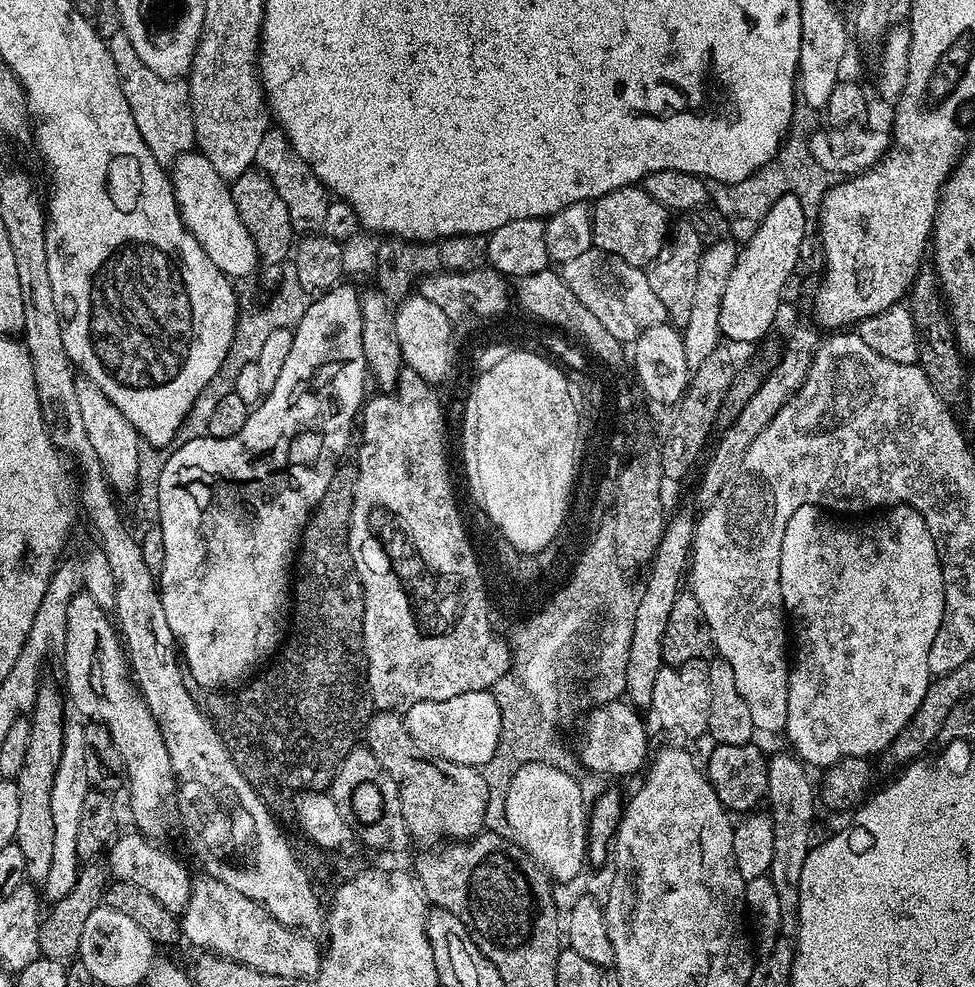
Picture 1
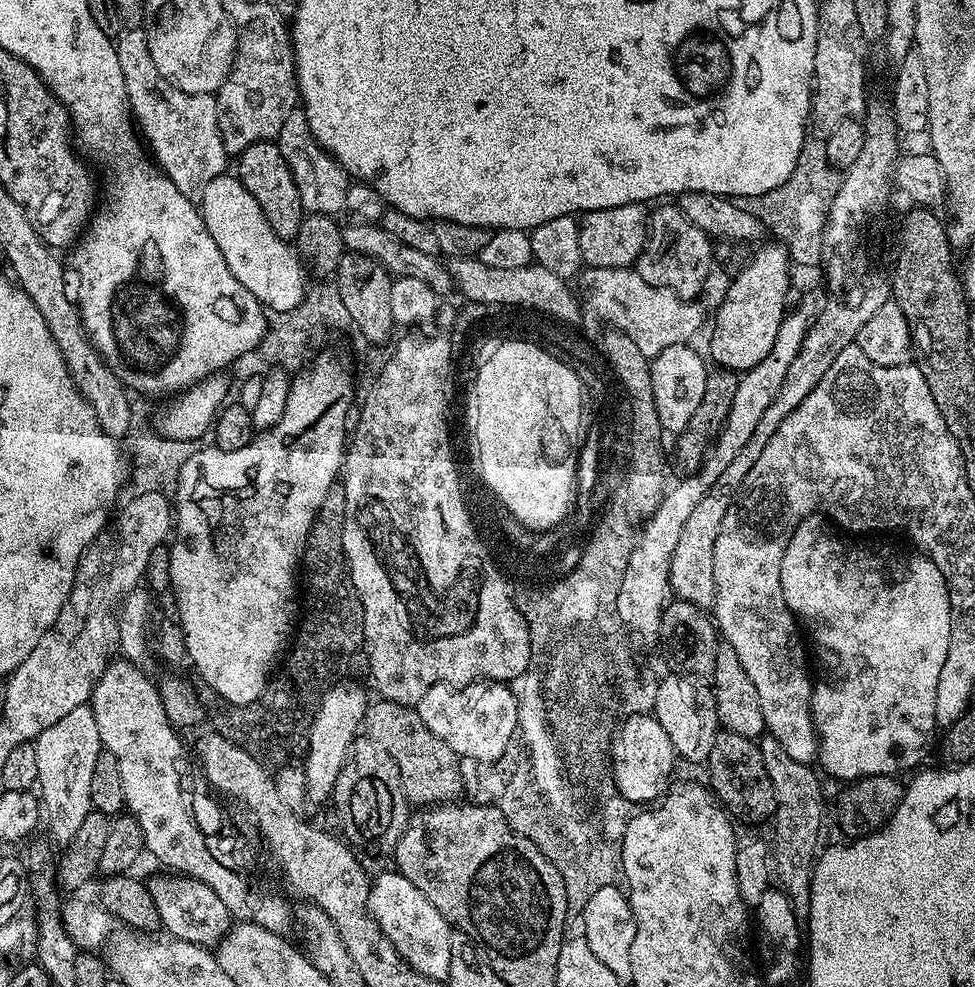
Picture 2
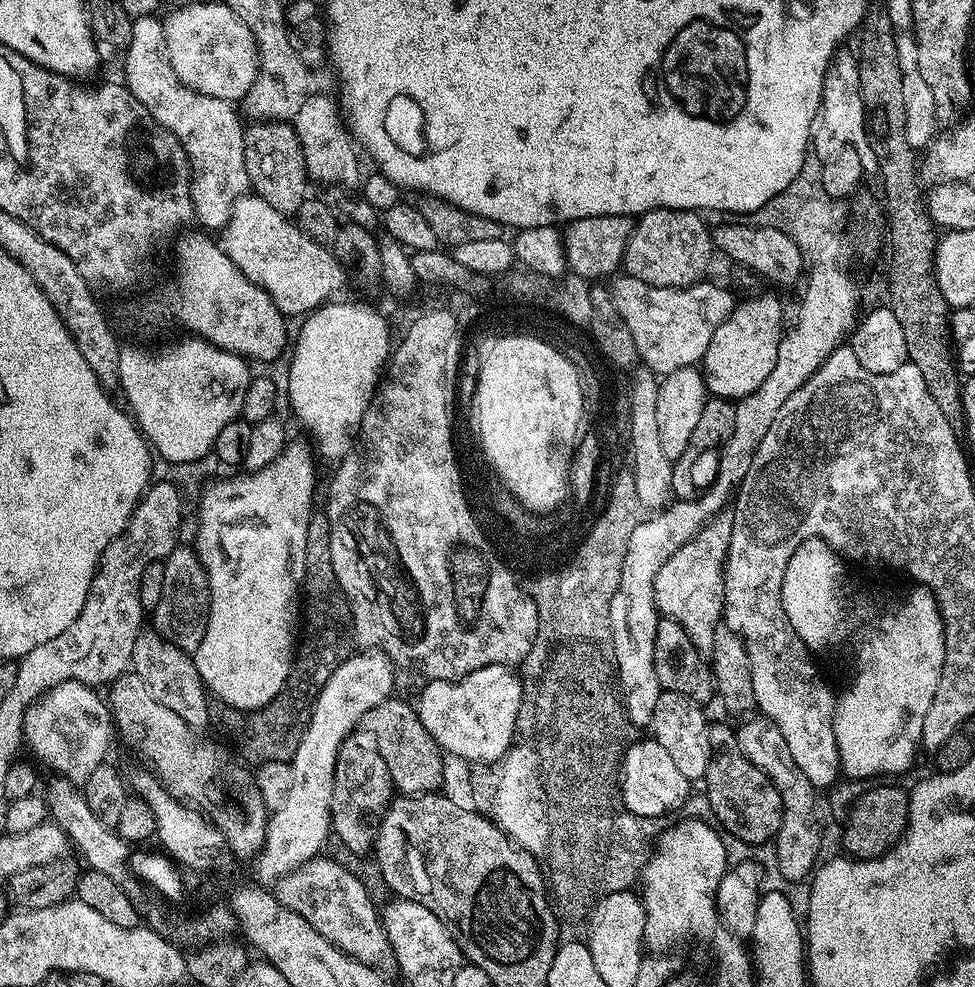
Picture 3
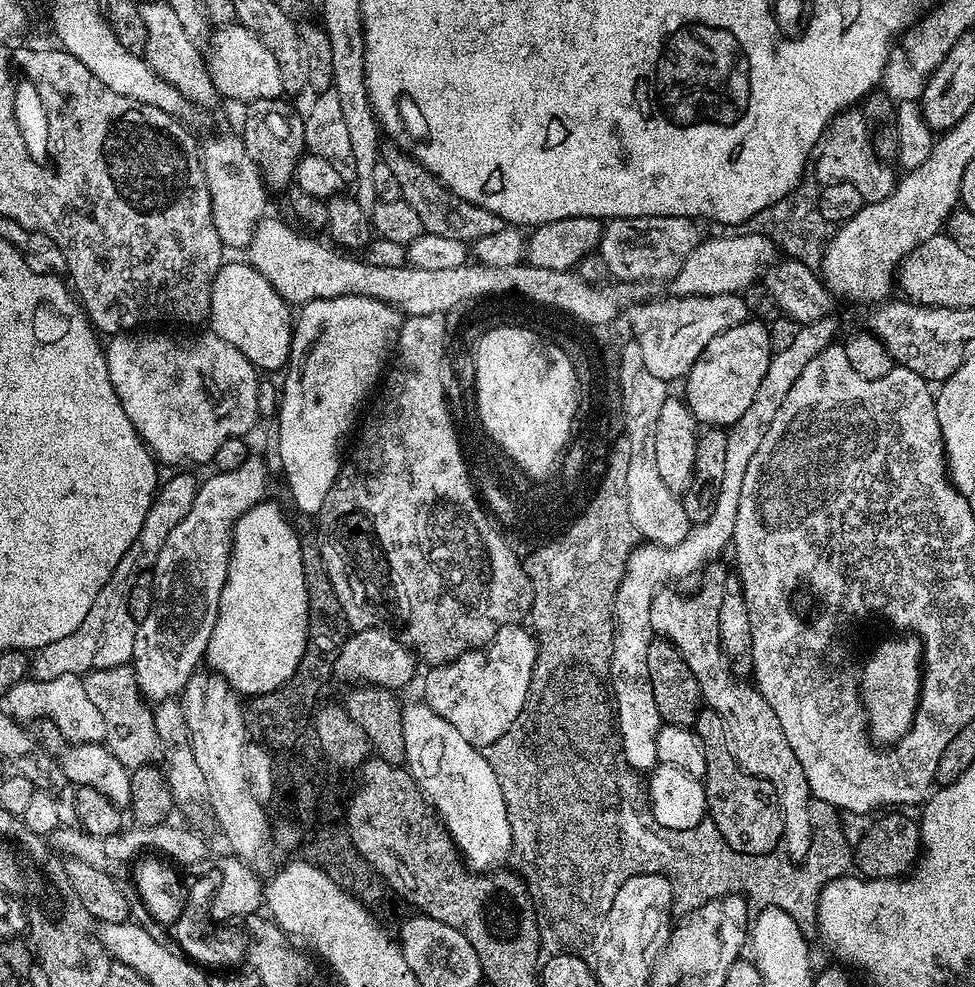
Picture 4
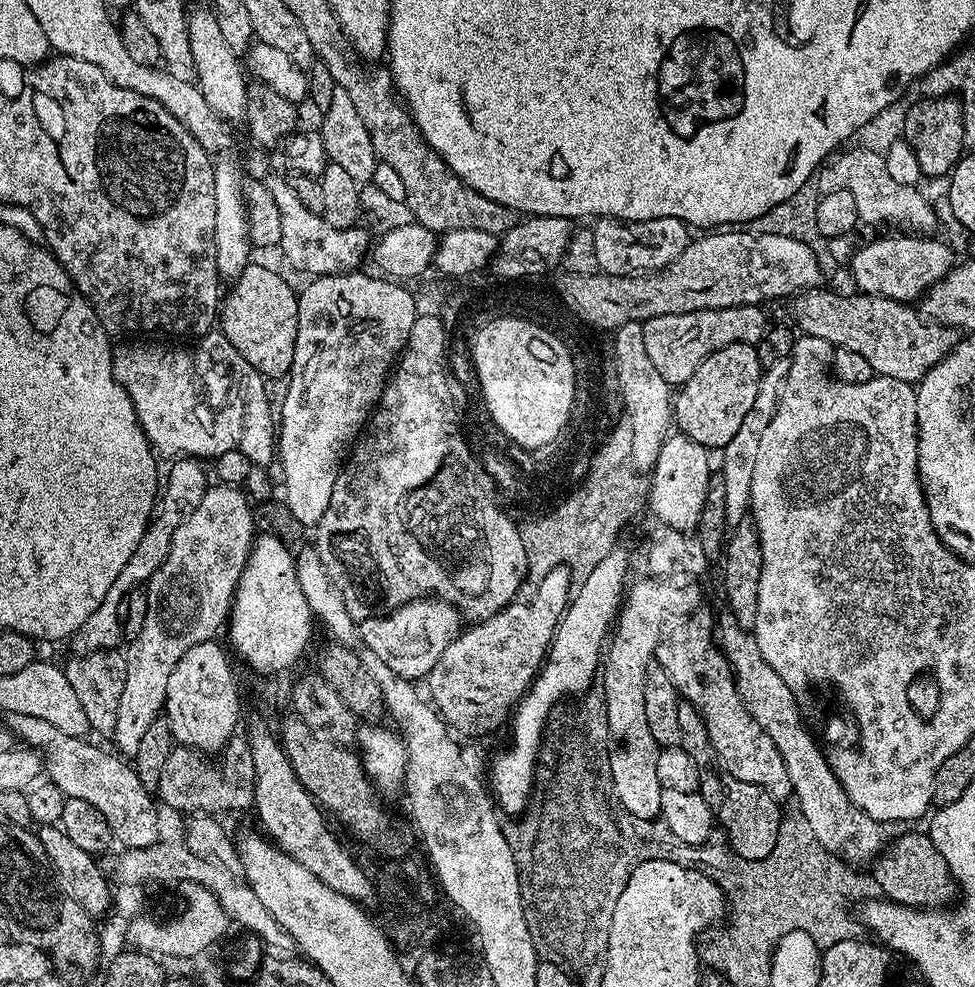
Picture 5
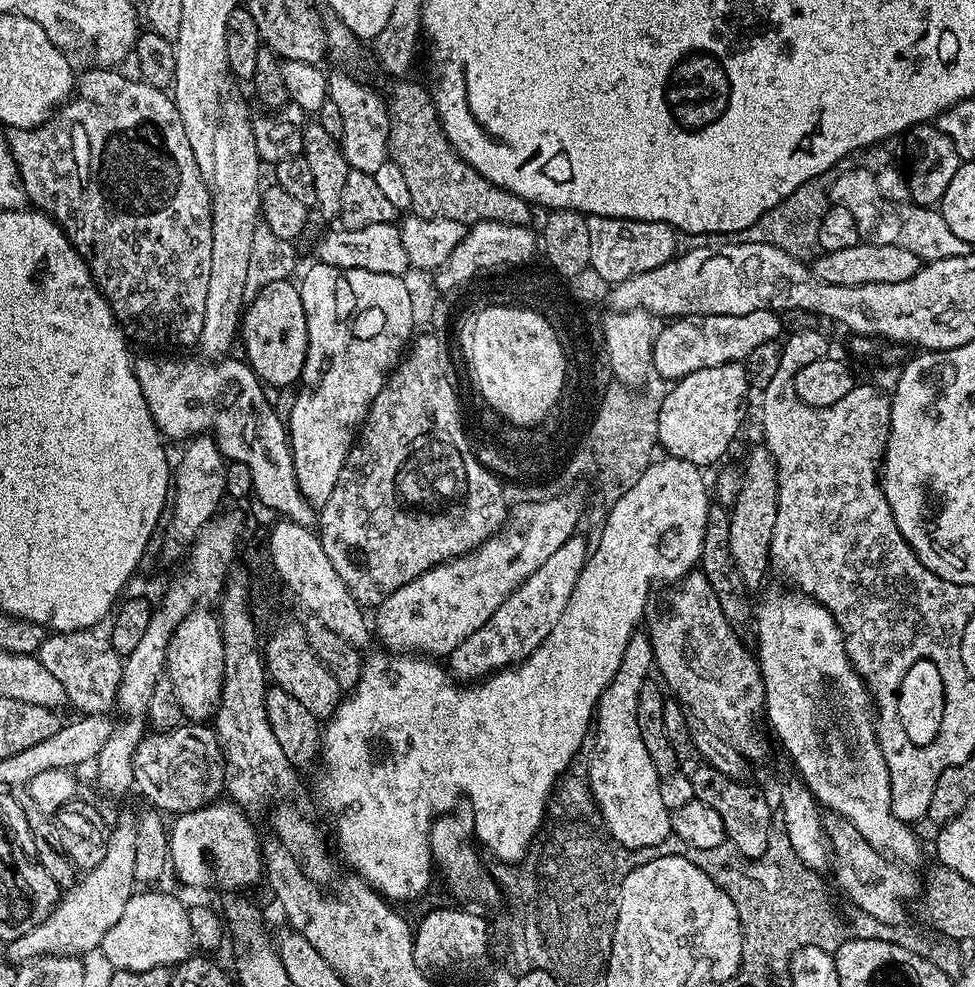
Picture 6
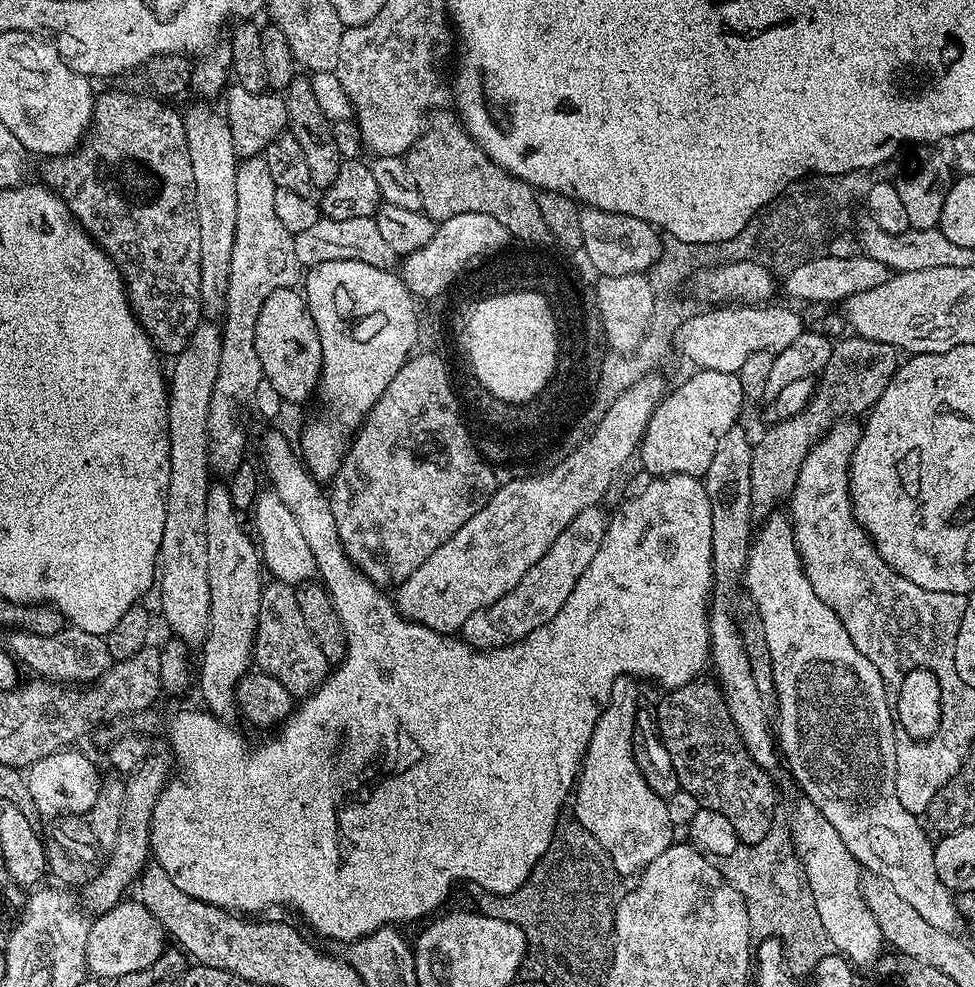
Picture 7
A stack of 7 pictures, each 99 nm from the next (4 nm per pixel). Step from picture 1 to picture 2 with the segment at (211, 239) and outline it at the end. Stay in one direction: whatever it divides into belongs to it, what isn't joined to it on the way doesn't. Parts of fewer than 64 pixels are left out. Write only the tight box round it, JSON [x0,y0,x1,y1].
[198,174,310,313]

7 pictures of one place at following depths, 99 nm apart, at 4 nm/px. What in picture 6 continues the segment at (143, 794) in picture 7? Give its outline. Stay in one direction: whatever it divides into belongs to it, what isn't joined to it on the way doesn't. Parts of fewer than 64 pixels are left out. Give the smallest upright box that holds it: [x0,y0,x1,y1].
[6,812,138,966]

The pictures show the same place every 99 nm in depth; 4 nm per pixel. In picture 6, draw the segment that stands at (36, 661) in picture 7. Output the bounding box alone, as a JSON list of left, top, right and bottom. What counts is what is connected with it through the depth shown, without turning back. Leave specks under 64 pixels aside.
[38,628,124,716]

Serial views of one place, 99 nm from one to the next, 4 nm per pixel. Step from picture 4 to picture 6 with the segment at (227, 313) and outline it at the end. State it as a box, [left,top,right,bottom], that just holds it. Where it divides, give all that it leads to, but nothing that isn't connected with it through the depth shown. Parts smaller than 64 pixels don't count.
[239,279,308,389]

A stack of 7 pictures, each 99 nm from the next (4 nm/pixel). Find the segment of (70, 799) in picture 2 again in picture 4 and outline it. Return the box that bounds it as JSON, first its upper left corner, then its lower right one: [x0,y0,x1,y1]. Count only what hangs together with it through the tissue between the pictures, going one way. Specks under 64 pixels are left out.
[2,674,106,744]

